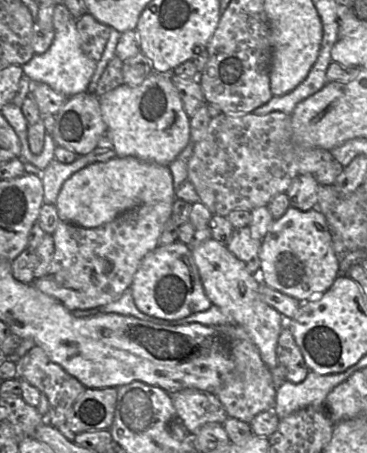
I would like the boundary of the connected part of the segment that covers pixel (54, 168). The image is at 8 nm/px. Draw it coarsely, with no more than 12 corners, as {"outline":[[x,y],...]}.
{"outline":[[93,152],[70,164],[54,158],[40,175],[43,203],[55,204],[63,183],[94,163]]}

